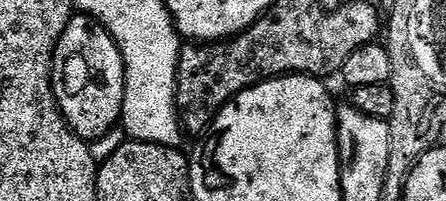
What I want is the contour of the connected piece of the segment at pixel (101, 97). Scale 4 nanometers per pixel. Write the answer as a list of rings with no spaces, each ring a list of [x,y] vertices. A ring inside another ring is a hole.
[[[72,16],[71,22],[59,36],[59,42],[55,44],[55,56],[51,58],[51,90],[55,92],[55,102],[59,105],[59,112],[67,121],[67,126],[83,141],[96,143],[95,141],[101,140],[114,125],[116,128],[120,124],[125,91],[123,60],[107,30],[91,17]]]

